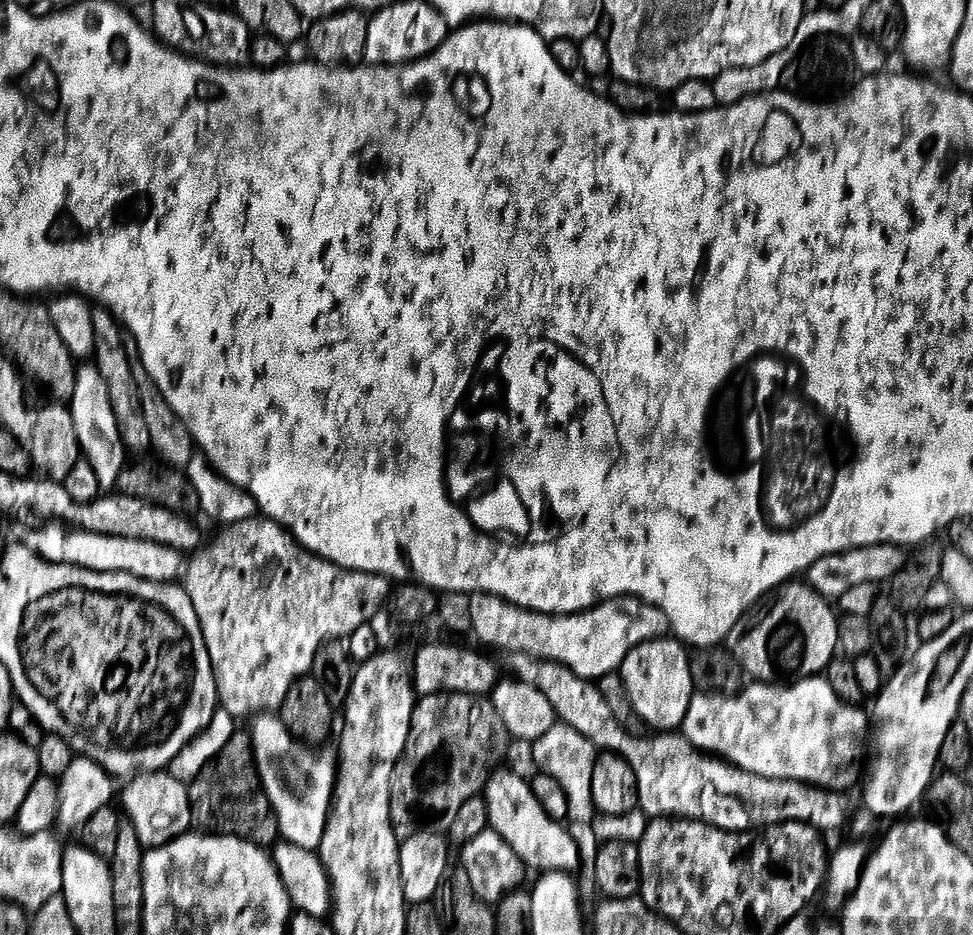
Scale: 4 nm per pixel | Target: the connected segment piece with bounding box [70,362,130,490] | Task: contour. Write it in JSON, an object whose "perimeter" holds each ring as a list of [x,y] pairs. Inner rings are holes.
{"perimeter":[[[84,362],[77,367],[76,381],[74,382],[74,394],[70,401],[70,411],[74,418],[74,434],[78,434],[78,446],[83,459],[90,462],[94,468],[94,474],[98,476],[98,486],[102,490],[112,490],[116,488],[119,475],[129,463],[130,456],[126,451],[120,431],[118,430],[118,420],[114,418],[114,410],[110,406],[110,396],[106,394],[106,382],[102,382],[102,374],[98,374],[95,363]]]}

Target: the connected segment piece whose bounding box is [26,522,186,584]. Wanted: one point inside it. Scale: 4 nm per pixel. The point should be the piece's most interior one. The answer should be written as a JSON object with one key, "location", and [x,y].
{"location":[146,560]}

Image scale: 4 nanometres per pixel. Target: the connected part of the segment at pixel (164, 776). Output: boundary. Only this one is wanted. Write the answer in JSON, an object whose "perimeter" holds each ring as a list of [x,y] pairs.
{"perimeter":[[[167,771],[151,772],[127,781],[124,788],[123,815],[132,824],[145,849],[160,848],[176,840],[193,827],[192,807],[188,797],[188,785],[169,775]]]}

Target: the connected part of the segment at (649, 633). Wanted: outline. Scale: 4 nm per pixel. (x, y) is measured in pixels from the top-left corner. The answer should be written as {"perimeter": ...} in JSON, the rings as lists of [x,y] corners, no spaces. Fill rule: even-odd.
{"perimeter":[[[476,594],[470,602],[470,622],[473,637],[477,636],[482,643],[489,644],[492,648],[501,648],[504,654],[521,652],[527,656],[537,656],[540,660],[553,660],[574,670],[576,676],[593,682],[599,682],[606,674],[617,671],[624,663],[626,654],[630,654],[630,650],[634,650],[639,644],[667,637],[670,632],[668,619],[666,614],[662,614],[662,610],[635,598],[605,600],[596,607],[589,608],[587,612],[577,612],[574,616],[544,616],[541,612],[531,612],[507,604],[497,596]]]}

